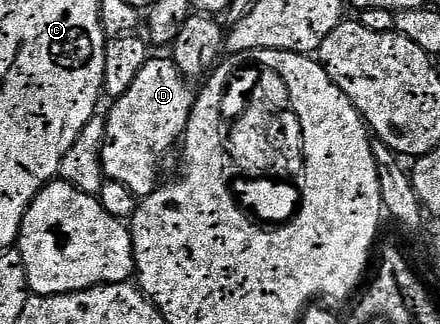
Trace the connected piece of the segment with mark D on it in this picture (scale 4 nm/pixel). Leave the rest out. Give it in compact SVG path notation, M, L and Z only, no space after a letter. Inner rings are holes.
M173 59L147 60L144 70L136 74L136 82L124 93L117 97L106 116L106 133L102 143L102 154L100 157L100 172L107 180L115 180L123 186L128 186L132 194L140 198L151 196L160 187L158 180L158 167L162 159L170 152L170 147L176 145L183 139L185 128L188 126L189 114L192 112L196 88L193 88L191 81L182 75L182 72L174 64Z

